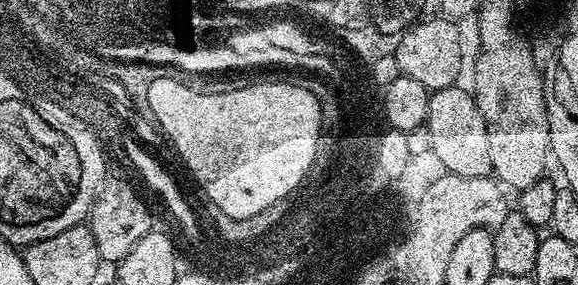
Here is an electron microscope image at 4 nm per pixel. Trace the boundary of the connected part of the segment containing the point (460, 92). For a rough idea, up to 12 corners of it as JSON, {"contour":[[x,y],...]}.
{"contour":[[433,91],[431,155],[460,176],[493,173],[473,93]]}

